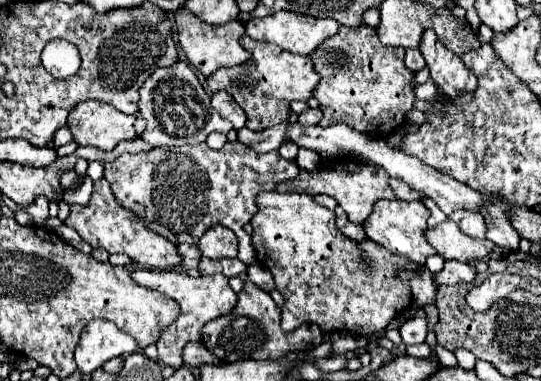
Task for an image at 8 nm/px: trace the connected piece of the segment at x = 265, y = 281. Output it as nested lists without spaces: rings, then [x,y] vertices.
[[[250,264],[242,278],[254,282],[254,284],[260,286],[264,292],[272,292],[272,290],[276,288],[274,278],[272,278],[272,272],[268,272],[268,270],[266,270],[264,266],[260,266],[260,264]]]

